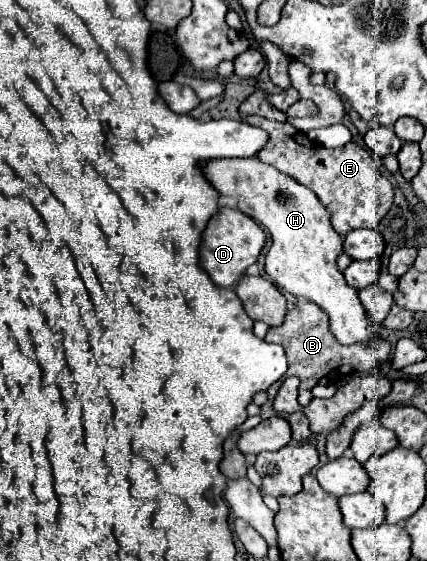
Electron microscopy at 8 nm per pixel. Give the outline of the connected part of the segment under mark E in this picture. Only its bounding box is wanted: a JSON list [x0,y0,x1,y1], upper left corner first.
[245,116,393,236]

